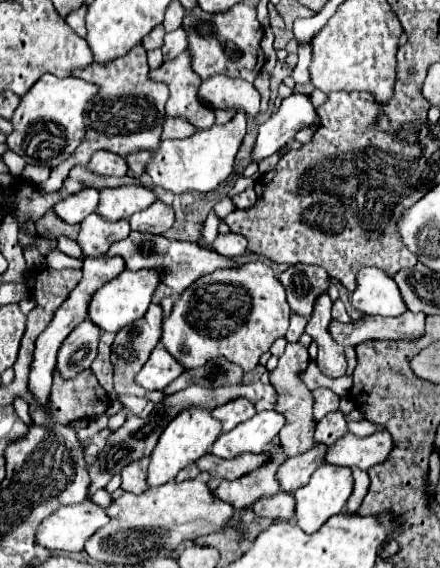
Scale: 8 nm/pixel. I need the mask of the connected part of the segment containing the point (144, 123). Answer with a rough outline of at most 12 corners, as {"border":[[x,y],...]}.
{"border":[[135,45],[75,77],[99,85],[85,139],[39,193],[61,189],[99,149],[127,157],[161,145],[169,87]]}

